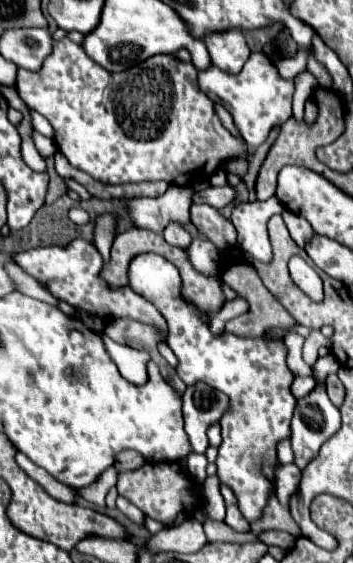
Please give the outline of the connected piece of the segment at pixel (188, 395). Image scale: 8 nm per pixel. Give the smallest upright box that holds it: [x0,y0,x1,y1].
[183,384,229,454]

